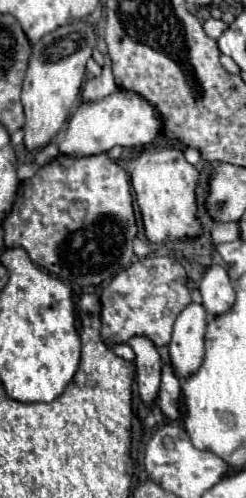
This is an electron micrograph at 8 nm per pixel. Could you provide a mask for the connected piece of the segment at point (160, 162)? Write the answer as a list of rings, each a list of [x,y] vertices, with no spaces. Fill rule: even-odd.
[[[173,147],[147,149],[135,159],[131,171],[131,185],[137,195],[137,203],[143,213],[143,225],[147,241],[159,243],[165,239],[197,237],[201,225],[195,217],[195,185],[199,171],[185,161],[183,153]]]

